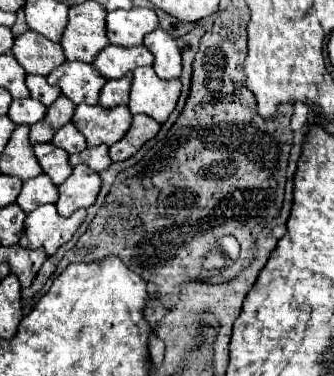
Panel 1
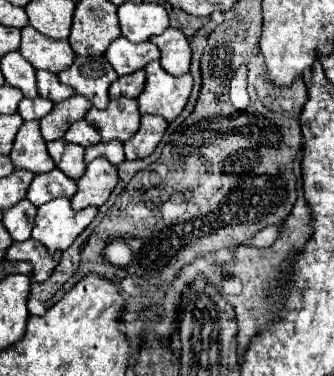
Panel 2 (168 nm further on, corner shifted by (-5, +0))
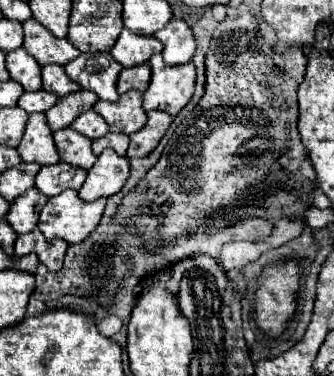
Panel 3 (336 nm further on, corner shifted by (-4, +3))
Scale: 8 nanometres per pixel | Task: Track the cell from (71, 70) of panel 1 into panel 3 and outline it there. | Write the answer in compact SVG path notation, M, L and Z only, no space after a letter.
M81 52L81 56L65 66L65 72L73 82L107 102L119 100L115 84L121 70L123 66L117 64L109 52Z

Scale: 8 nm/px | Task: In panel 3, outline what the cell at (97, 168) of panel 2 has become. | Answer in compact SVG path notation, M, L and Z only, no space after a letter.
M105 148L97 162L87 172L87 180L79 190L79 198L93 202L97 198L109 198L117 194L129 176L129 162L125 156L117 156L115 150Z

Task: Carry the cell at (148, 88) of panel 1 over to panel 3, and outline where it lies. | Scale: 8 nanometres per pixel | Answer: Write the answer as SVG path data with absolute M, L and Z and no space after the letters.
M161 54L151 60L151 82L143 92L143 110L163 110L177 116L181 108L191 100L195 90L195 66L193 62L181 66L167 66Z

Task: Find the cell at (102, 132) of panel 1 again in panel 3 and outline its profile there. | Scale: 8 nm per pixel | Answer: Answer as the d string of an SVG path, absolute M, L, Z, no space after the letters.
M129 90L119 96L117 102L103 102L99 100L93 110L105 118L111 132L133 134L145 126L147 114L141 108L143 94L137 90Z

